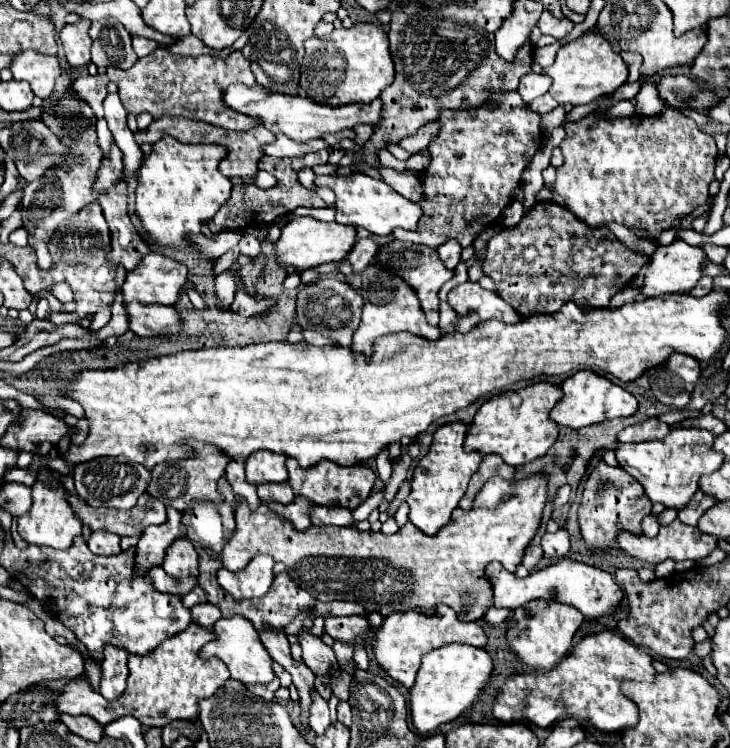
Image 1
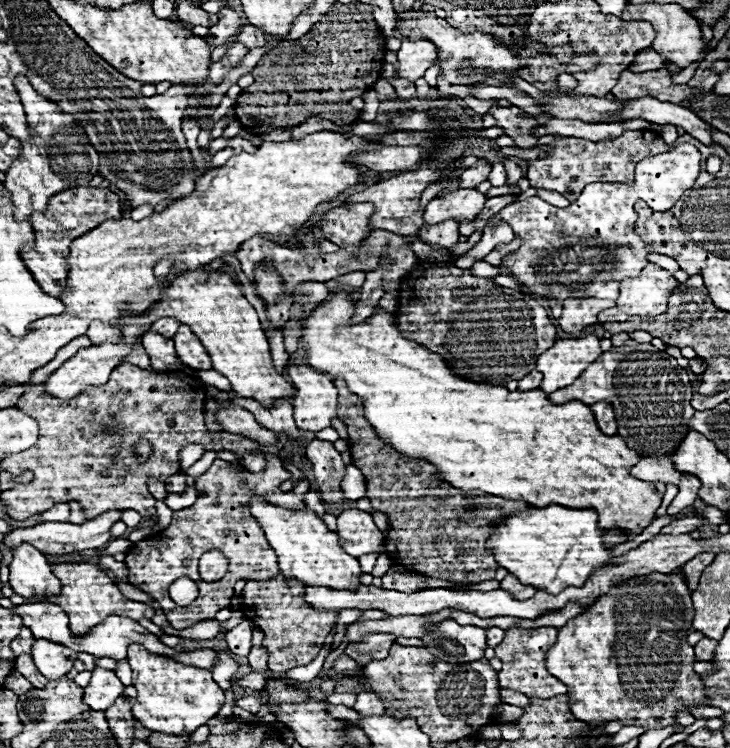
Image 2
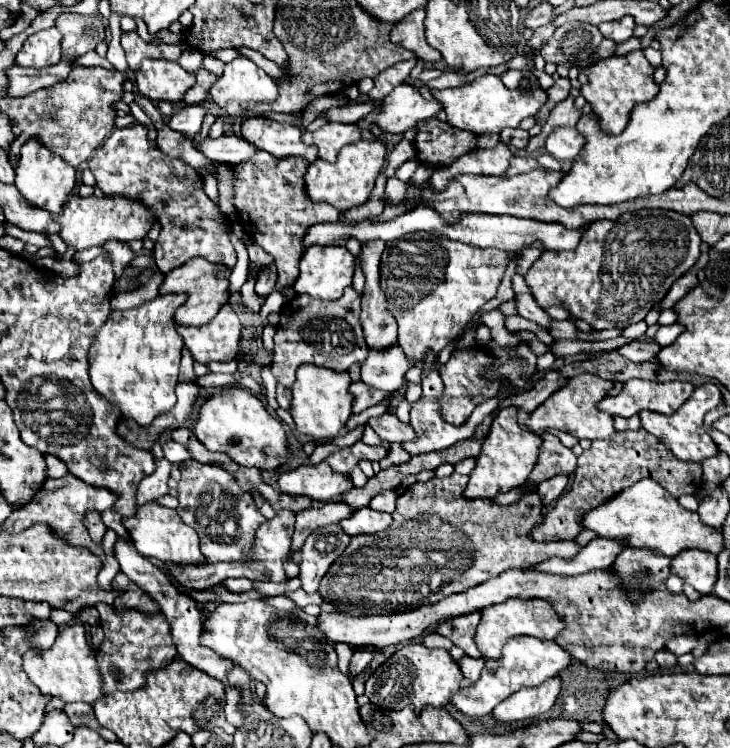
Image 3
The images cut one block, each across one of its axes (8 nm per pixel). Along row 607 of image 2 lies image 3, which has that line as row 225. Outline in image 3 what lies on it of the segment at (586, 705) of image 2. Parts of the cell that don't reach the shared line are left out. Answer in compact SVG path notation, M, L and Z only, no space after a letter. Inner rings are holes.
M664 210L624 212L618 220L592 222L576 250L556 252L546 250L526 272L524 280L540 308L562 306L572 320L584 320L592 330L628 328L644 316L666 296L670 286L684 276L700 256L700 236L692 226L690 216Z

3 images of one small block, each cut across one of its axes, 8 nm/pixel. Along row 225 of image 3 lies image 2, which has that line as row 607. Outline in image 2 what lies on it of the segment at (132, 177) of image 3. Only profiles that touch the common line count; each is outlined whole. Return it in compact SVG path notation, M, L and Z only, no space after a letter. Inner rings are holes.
M266 454L266 458L268 458L266 470L262 474L250 474L252 476L250 482L258 486L248 492L244 490L244 494L238 488L236 492L234 490L228 492L226 484L234 484L234 470L226 462L216 460L214 464L218 466L212 466L206 474L196 478L198 500L190 508L174 512L172 524L164 532L150 536L146 540L140 540L128 550L124 560L128 568L128 582L138 590L148 592L154 598L154 602L158 602L158 606L164 610L172 628L184 630L194 626L196 622L214 620L218 610L230 606L234 584L238 580L272 580L278 574L276 554L268 544L260 524L252 518L248 502L258 494L260 498L266 498L270 504L276 504L280 508L302 510L306 508L304 496L306 492L310 492L310 480L302 478L294 484L292 490L286 490L286 492L276 490L276 456ZM208 550L220 550L228 558L228 572L218 582L204 582L198 574L198 558ZM180 576L188 576L198 584L200 596L190 606L178 606L168 596L170 584Z

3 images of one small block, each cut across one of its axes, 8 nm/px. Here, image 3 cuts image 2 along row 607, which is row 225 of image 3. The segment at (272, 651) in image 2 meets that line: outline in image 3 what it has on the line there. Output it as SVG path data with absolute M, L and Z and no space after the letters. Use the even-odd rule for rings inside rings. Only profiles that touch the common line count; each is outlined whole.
M260 150L252 160L232 168L236 178L234 206L242 214L248 236L270 252L276 260L278 276L298 276L298 260L302 256L302 236L308 226L318 222L334 222L340 212L330 204L312 204L304 198L304 172L310 164L302 156L290 156L290 164L282 164L276 156Z

